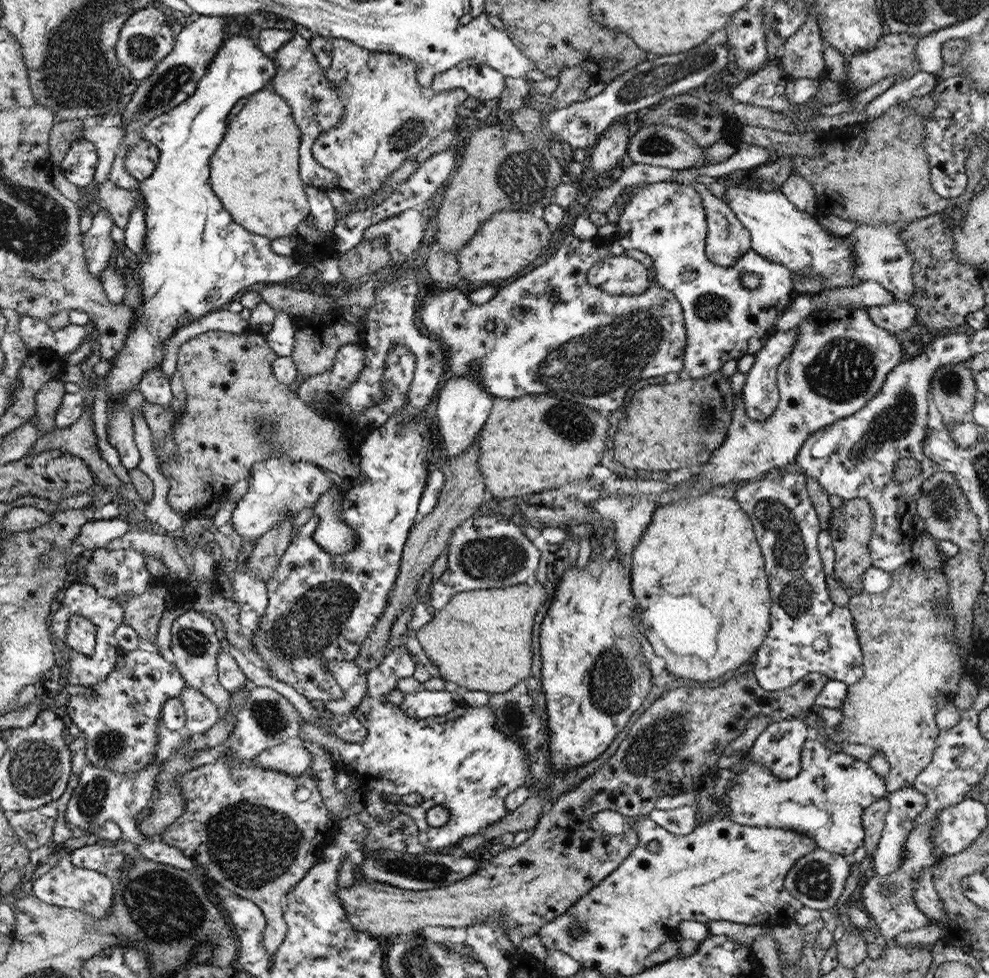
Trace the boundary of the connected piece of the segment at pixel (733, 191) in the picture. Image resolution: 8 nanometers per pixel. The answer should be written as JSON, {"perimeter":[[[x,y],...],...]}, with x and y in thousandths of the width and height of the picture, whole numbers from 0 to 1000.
{"perimeter":[[[746,188],[739,192],[734,192],[734,207],[740,214],[740,217],[746,222],[746,225],[752,230],[759,241],[759,256],[767,258],[779,269],[792,270],[802,276],[803,280],[816,280],[820,276],[830,277],[834,281],[834,288],[837,288],[838,294],[855,294],[862,290],[862,274],[860,270],[863,267],[862,245],[858,240],[841,241],[823,224],[820,218],[807,215],[789,195],[766,195],[754,193]]]}

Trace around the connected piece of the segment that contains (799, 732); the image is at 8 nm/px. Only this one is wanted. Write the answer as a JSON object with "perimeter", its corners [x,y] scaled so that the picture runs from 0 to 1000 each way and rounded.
{"perimeter":[[[798,734],[779,739],[752,774],[777,783],[790,798],[804,794],[810,784],[809,774],[817,753],[813,735]]]}

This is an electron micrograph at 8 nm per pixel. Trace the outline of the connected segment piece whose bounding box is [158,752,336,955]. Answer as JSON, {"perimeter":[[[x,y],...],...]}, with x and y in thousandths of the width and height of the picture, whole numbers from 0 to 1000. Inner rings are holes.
{"perimeter":[[[225,769],[216,779],[206,782],[203,785],[196,785],[184,793],[176,793],[176,798],[181,802],[180,807],[183,808],[183,813],[187,817],[187,830],[167,849],[160,859],[176,865],[176,867],[185,871],[192,879],[201,883],[201,892],[210,896],[216,903],[226,906],[229,910],[233,910],[233,912],[237,912],[240,916],[254,920],[259,926],[262,926],[270,943],[266,955],[266,966],[271,975],[276,976],[281,971],[283,964],[288,960],[290,951],[292,950],[288,942],[287,933],[285,931],[285,923],[289,914],[292,912],[291,910],[295,908],[296,904],[305,901],[305,898],[308,898],[309,894],[312,894],[312,890],[327,875],[327,868],[336,861],[337,855],[340,853],[338,842],[334,838],[334,828],[330,826],[326,812],[322,808],[320,793],[314,790],[308,790],[304,793],[289,791],[283,787],[265,784],[263,780],[256,779],[256,777],[240,775],[240,773],[232,771],[232,769]],[[305,808],[311,808],[313,810],[311,818],[301,816],[301,812],[305,812]]]}

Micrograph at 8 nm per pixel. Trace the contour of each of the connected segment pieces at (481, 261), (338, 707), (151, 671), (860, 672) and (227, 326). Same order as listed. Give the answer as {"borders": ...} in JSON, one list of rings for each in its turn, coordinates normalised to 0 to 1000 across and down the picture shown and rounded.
{"borders":[[[[512,214],[504,216],[493,226],[489,226],[481,239],[464,254],[465,258],[461,262],[465,282],[479,288],[481,292],[518,284],[526,276],[538,273],[538,269],[548,262],[550,252],[558,245],[558,235],[550,223],[543,223],[540,218]]],[[[358,675],[330,677],[330,686],[334,686],[349,709],[344,716],[330,717],[329,726],[336,730],[356,730],[371,711],[371,687],[362,682]]],[[[138,664],[123,667],[118,683],[92,703],[96,708],[92,715],[71,711],[68,722],[69,732],[83,747],[87,759],[87,777],[119,791],[134,791],[147,786],[156,778],[162,762],[160,742],[164,740],[166,720],[185,707],[186,692],[162,667]]],[[[789,478],[789,481],[792,485],[786,485],[783,489],[774,486],[759,490],[756,495],[747,497],[741,507],[750,521],[762,530],[761,539],[766,542],[765,553],[770,554],[769,565],[775,566],[775,587],[779,587],[778,602],[781,604],[779,652],[774,652],[774,658],[762,669],[758,684],[769,701],[779,708],[797,704],[823,688],[833,689],[838,695],[856,700],[868,698],[876,689],[871,648],[858,623],[843,620],[837,609],[837,601],[833,597],[833,573],[829,573],[830,566],[825,562],[829,532],[819,511],[816,493],[813,493],[813,487],[807,487],[807,482],[795,478]]],[[[218,317],[194,329],[188,334],[182,334],[170,349],[167,350],[167,366],[163,370],[165,381],[172,387],[179,378],[179,362],[185,350],[211,337],[224,337],[226,339],[249,340],[256,339],[251,328],[245,326],[243,320],[231,317]]]]}

